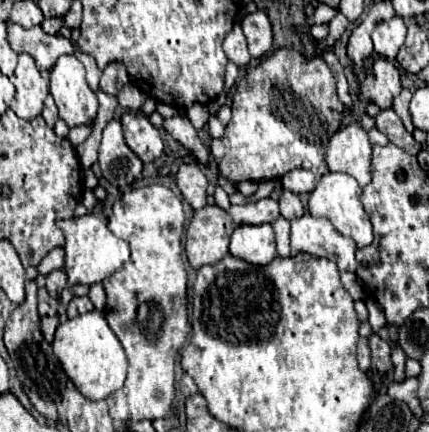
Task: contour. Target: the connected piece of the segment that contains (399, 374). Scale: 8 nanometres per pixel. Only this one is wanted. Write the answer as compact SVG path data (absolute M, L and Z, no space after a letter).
M399 343L393 345L393 353L391 353L391 357L393 357L393 365L395 365L395 379L401 383L401 381L405 381L403 367L405 367L405 359L407 359L407 355L405 355L405 351L401 349Z

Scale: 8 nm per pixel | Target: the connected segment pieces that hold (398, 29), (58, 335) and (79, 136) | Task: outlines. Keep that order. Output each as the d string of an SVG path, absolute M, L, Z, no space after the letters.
M395 15L389 21L381 21L371 33L375 53L383 55L389 61L395 61L397 51L405 43L405 33L407 33L407 27L399 15Z
M89 311L61 323L55 331L53 353L63 365L63 371L75 383L75 387L89 399L107 399L113 391L121 389L127 375L125 351L99 311Z
M91 123L91 125L82 125L79 127L71 128L67 138L73 147L77 147L79 144L83 143L87 137L89 137L89 133L91 133L92 128L93 123Z

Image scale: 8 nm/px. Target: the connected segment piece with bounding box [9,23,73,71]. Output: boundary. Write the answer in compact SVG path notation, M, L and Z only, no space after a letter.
M9 23L9 45L15 53L29 53L35 59L39 71L51 71L61 55L73 53L69 39L63 35L49 35L41 31L39 25L23 29L21 25Z

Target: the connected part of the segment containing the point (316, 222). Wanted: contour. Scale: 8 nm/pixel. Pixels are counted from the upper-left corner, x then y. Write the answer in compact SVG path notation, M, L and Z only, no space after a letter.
M305 213L291 221L291 255L301 251L315 257L327 257L335 261L341 271L357 269L357 245L347 235L341 235L325 217L319 219Z

